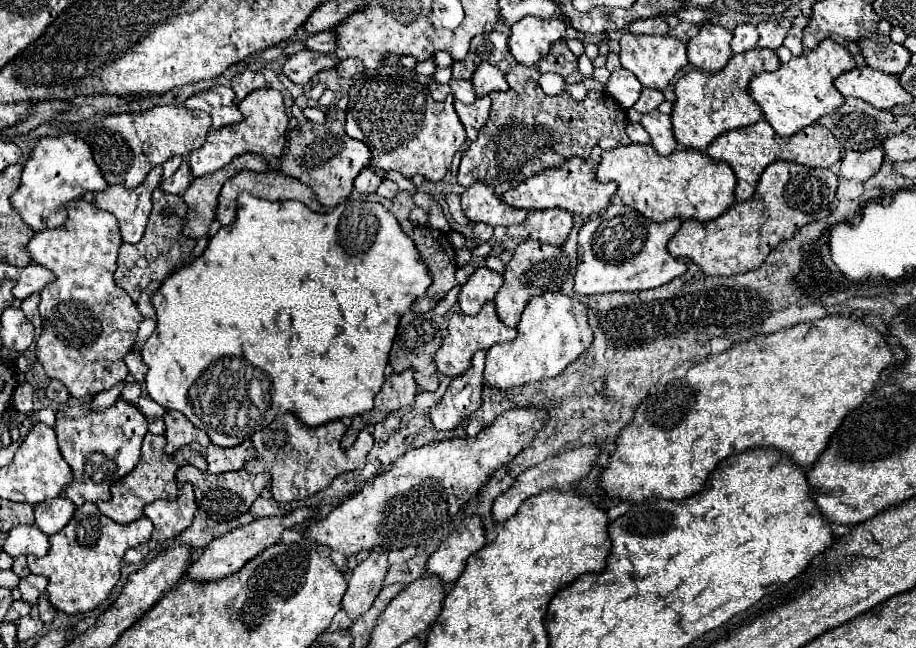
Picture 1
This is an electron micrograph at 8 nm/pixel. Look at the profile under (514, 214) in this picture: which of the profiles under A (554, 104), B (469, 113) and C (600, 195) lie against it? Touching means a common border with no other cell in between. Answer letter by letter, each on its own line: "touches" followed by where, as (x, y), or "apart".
A: touches (487, 185)
B: apart
C: touches (511, 205)

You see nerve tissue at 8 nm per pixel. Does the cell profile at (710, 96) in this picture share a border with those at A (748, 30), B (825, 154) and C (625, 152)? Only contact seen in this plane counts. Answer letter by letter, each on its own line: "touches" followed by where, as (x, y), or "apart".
A: touches (744, 51)
B: touches (733, 129)
C: touches (688, 147)

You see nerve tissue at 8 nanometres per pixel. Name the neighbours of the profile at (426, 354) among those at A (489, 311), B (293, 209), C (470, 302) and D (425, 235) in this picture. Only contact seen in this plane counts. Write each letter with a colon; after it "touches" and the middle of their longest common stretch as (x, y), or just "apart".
A: touches (434, 361)
B: touches (395, 336)
C: apart
D: touches (419, 312)

